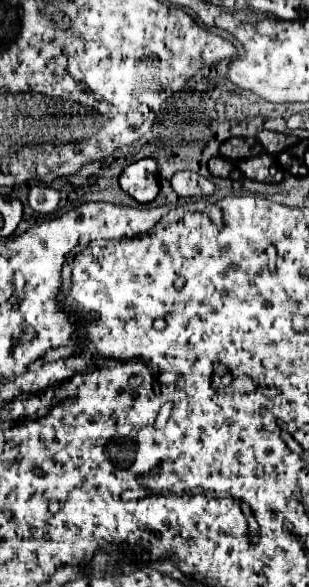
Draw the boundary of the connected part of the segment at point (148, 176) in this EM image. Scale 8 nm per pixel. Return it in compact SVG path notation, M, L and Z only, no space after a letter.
M145 158L127 166L119 176L119 184L131 198L135 198L141 204L155 200L159 192L159 176L155 160Z

